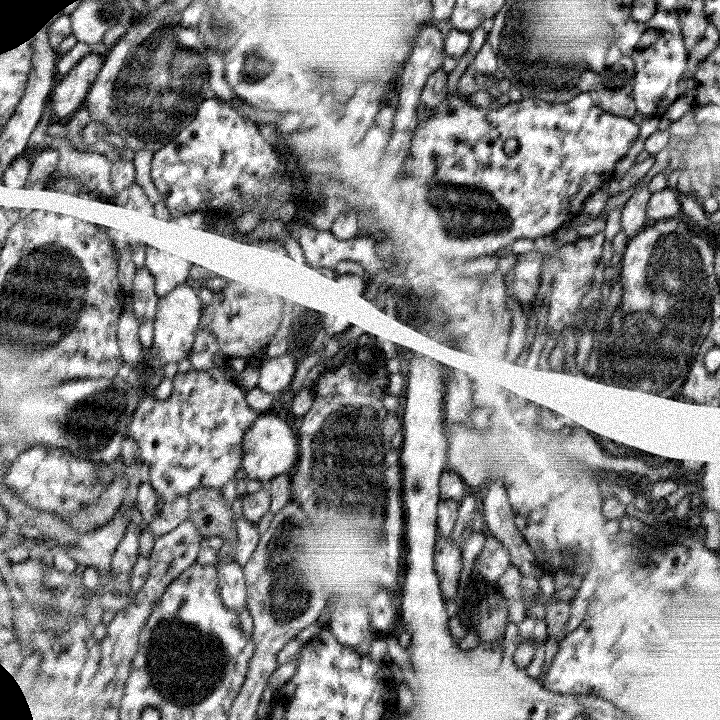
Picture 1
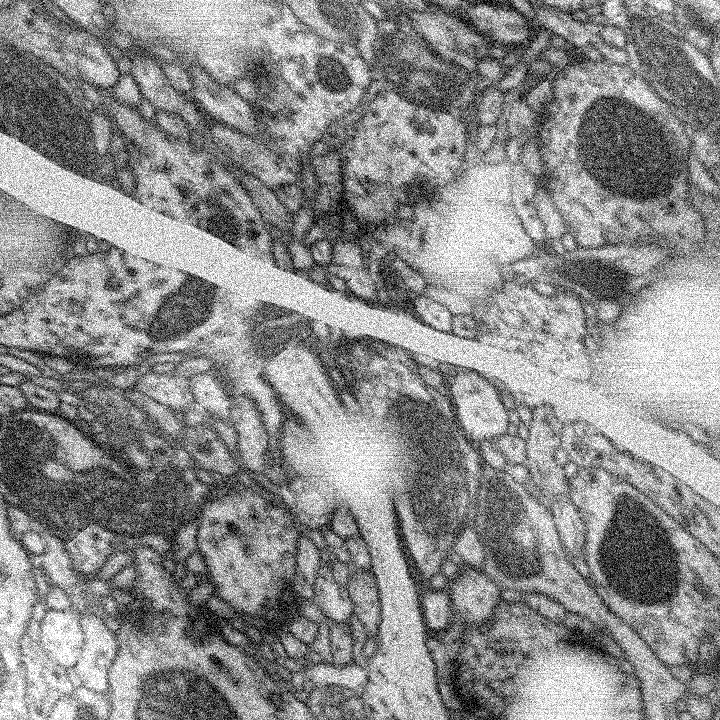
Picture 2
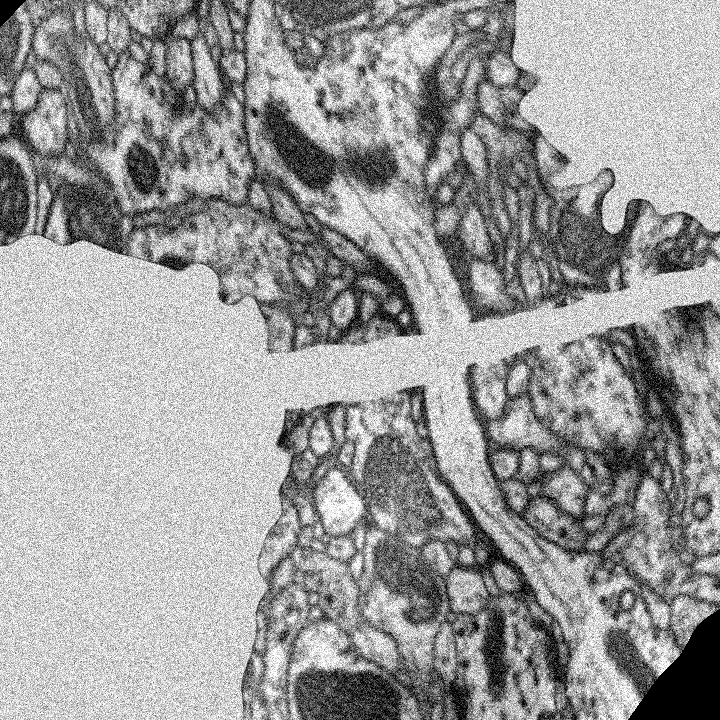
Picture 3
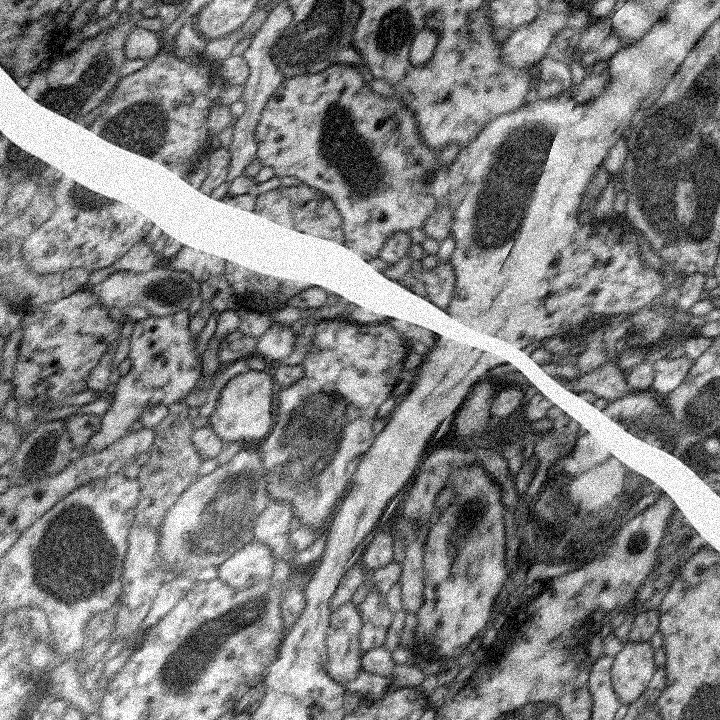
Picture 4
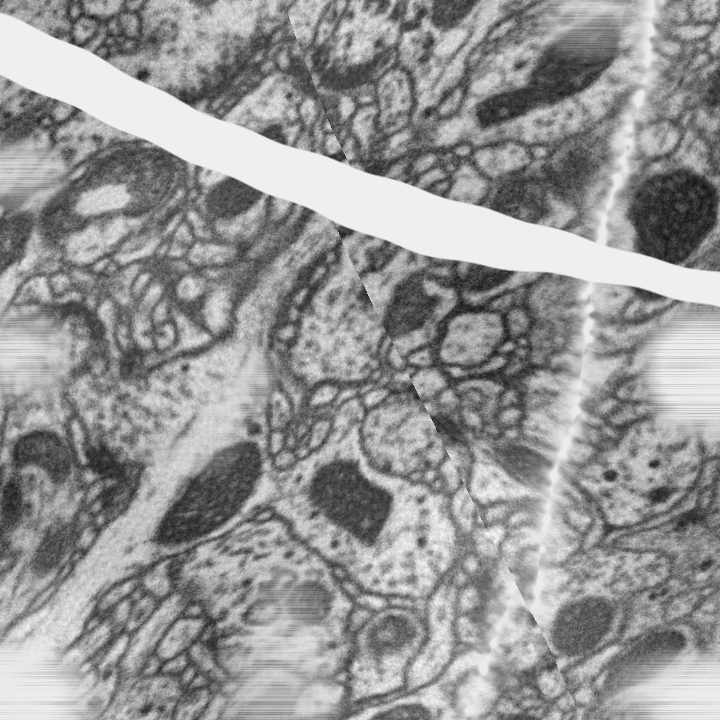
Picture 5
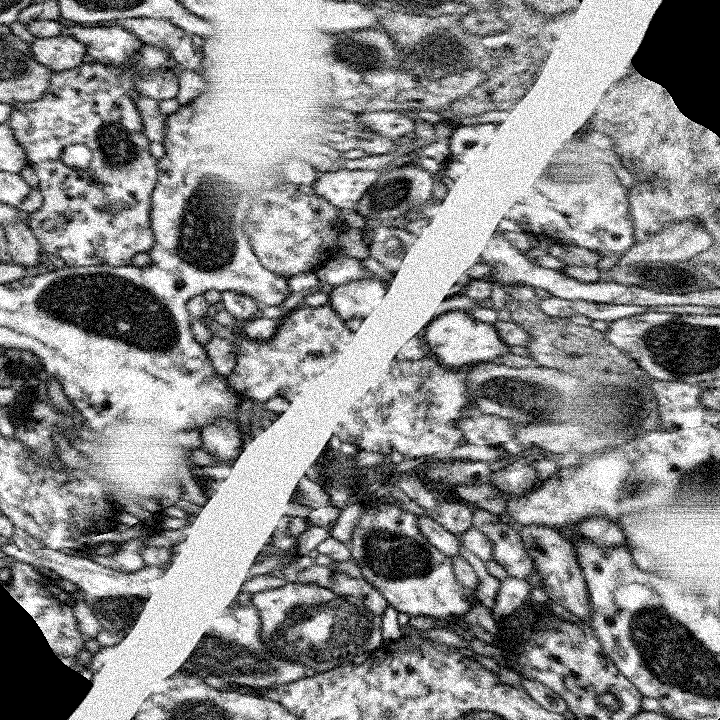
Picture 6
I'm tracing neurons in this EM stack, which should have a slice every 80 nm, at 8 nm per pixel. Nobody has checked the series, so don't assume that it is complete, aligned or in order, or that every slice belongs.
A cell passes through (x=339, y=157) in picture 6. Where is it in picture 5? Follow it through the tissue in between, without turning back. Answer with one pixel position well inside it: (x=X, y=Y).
(x=463, y=505)

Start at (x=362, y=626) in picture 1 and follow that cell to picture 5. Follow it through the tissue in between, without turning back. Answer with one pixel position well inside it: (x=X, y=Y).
(x=495, y=160)

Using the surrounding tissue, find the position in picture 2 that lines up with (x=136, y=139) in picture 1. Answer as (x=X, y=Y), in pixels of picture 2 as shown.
(x=465, y=93)

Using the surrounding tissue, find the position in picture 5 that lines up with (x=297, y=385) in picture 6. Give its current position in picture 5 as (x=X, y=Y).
(x=312, y=334)

